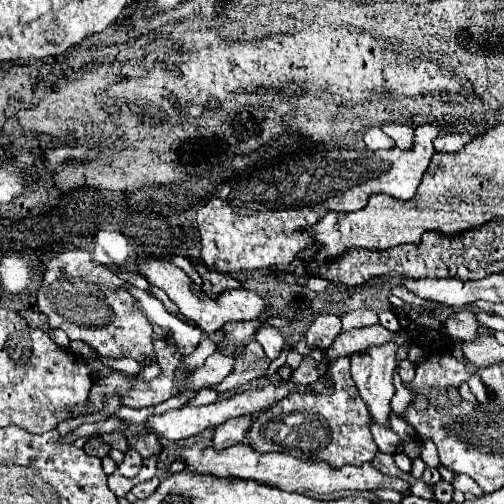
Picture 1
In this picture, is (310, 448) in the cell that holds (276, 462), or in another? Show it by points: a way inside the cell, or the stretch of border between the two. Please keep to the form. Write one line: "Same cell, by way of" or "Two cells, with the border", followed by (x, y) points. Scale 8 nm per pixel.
Two cells, with the border (243, 442), (243, 444), (249, 445), (259, 452), (286, 452), (288, 455), (309, 459), (310, 461), (323, 461), (333, 468), (373, 462)

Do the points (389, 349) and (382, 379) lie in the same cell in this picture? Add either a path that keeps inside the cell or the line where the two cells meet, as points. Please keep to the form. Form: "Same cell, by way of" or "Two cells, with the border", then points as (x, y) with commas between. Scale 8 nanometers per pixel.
Same cell, by way of (376, 366)

